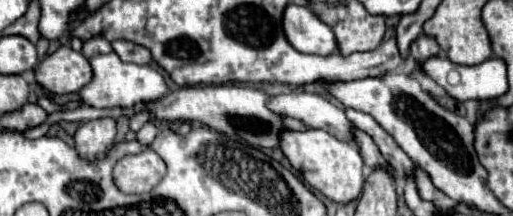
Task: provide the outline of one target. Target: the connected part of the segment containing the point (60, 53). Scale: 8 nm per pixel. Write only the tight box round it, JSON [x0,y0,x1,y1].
[35,47,93,93]

